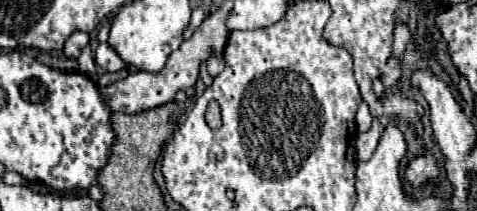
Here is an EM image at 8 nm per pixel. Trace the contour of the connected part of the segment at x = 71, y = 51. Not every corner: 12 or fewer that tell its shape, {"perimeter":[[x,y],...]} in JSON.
{"perimeter":[[75,32],[65,42],[67,58],[79,58],[89,44],[87,32]]}

